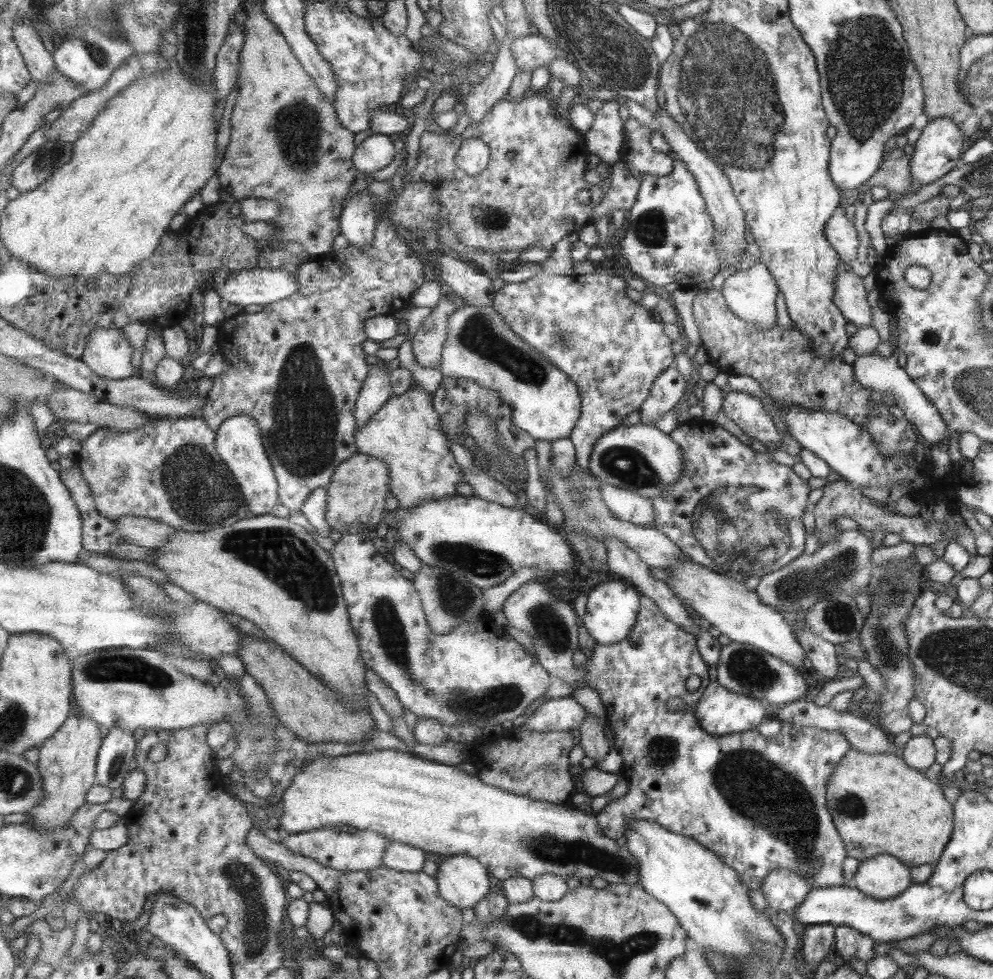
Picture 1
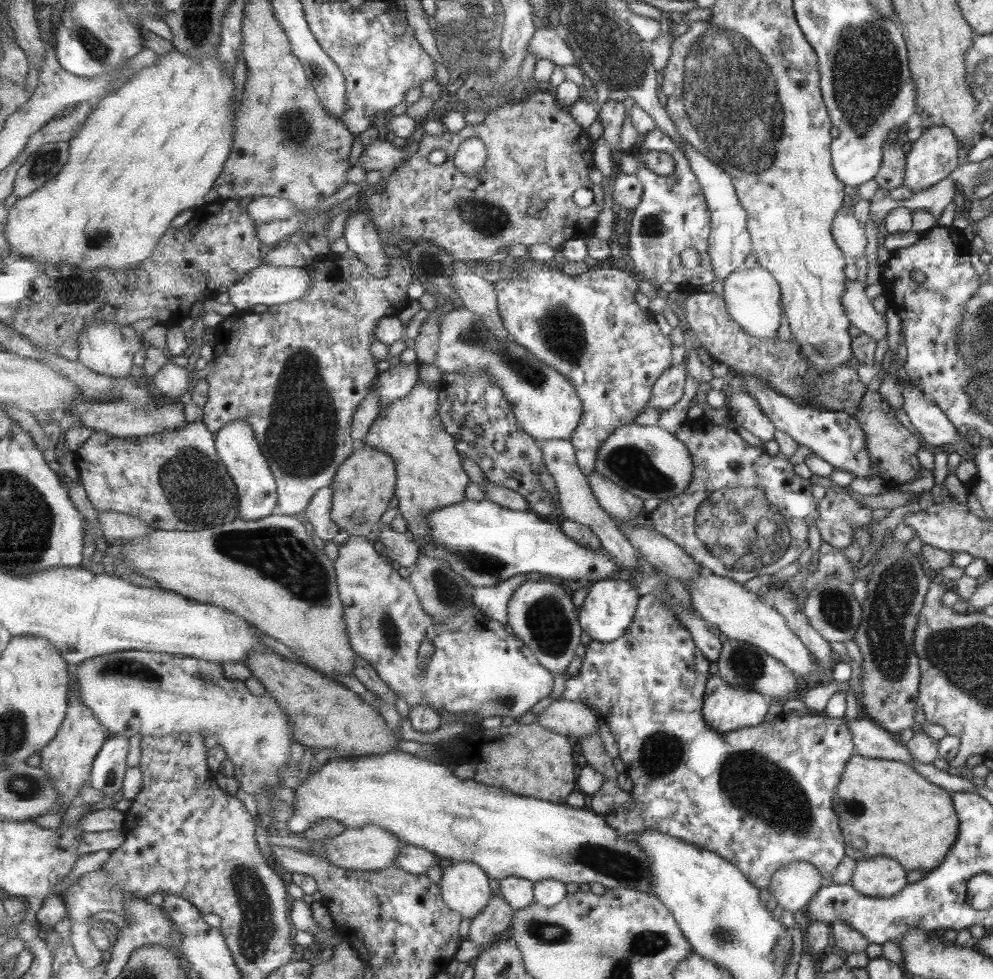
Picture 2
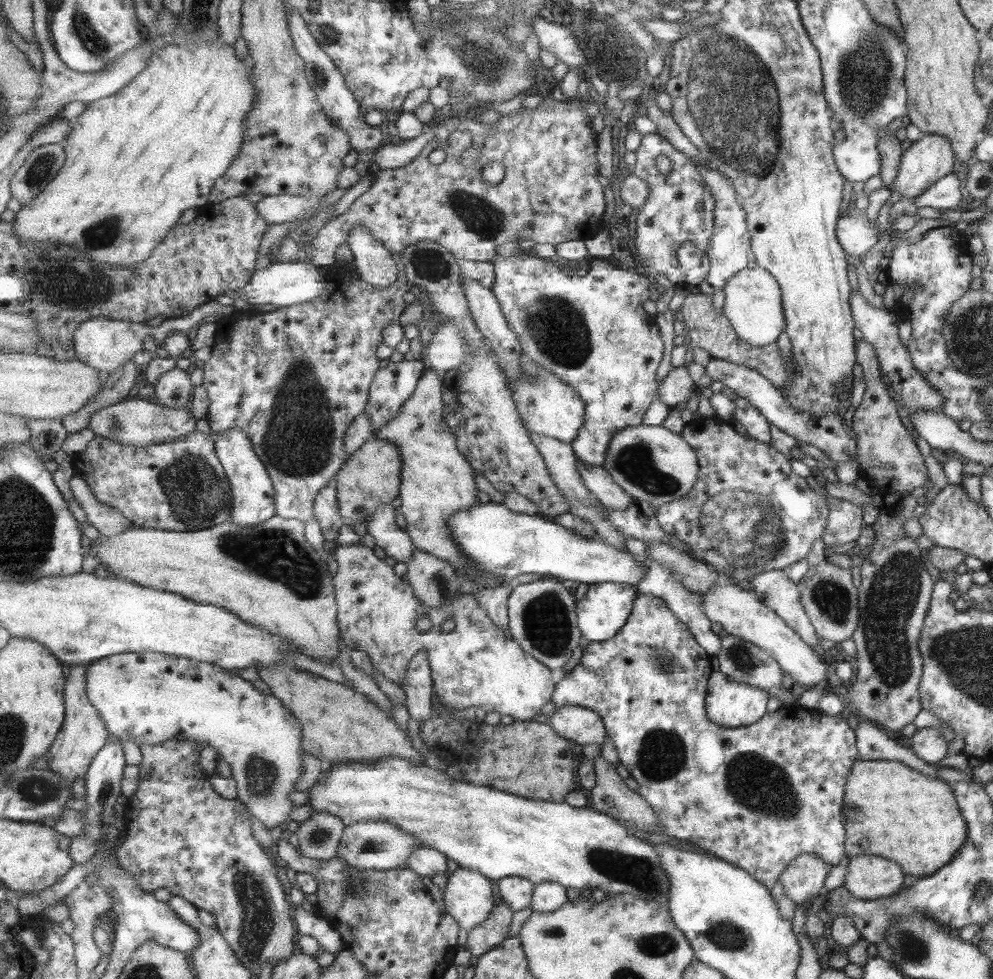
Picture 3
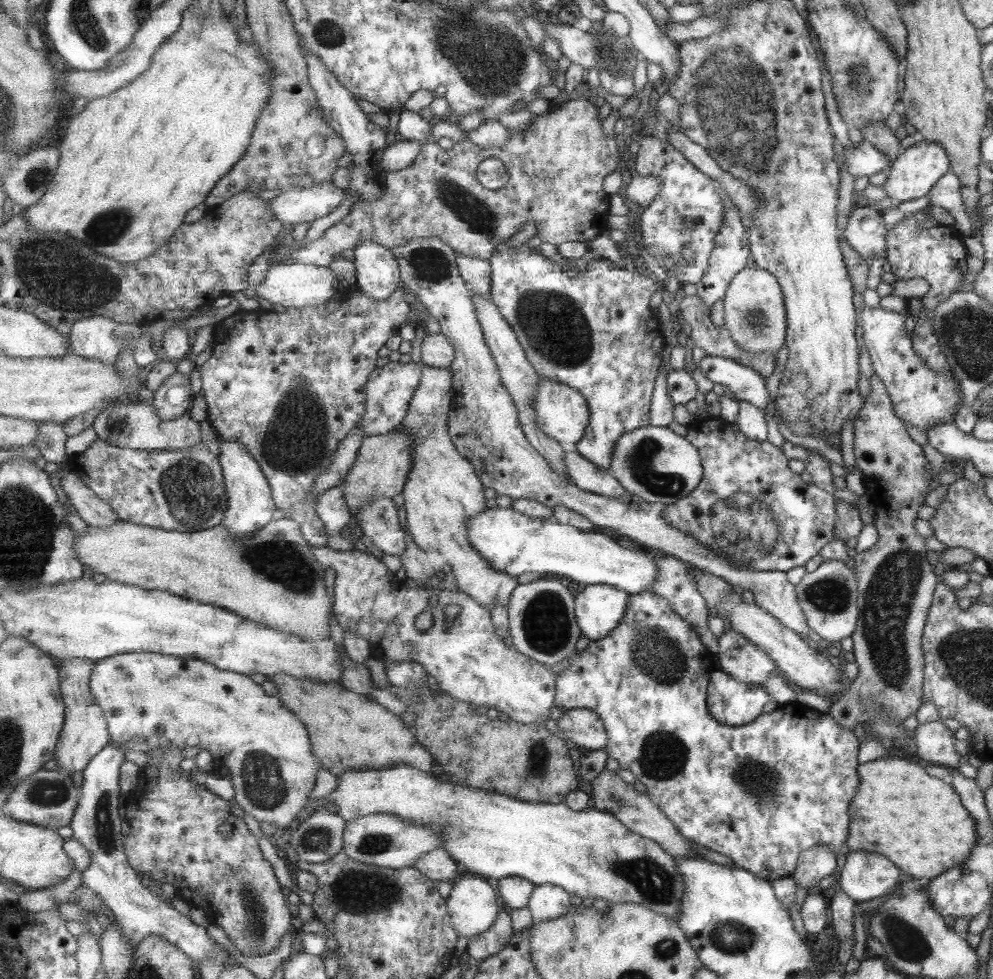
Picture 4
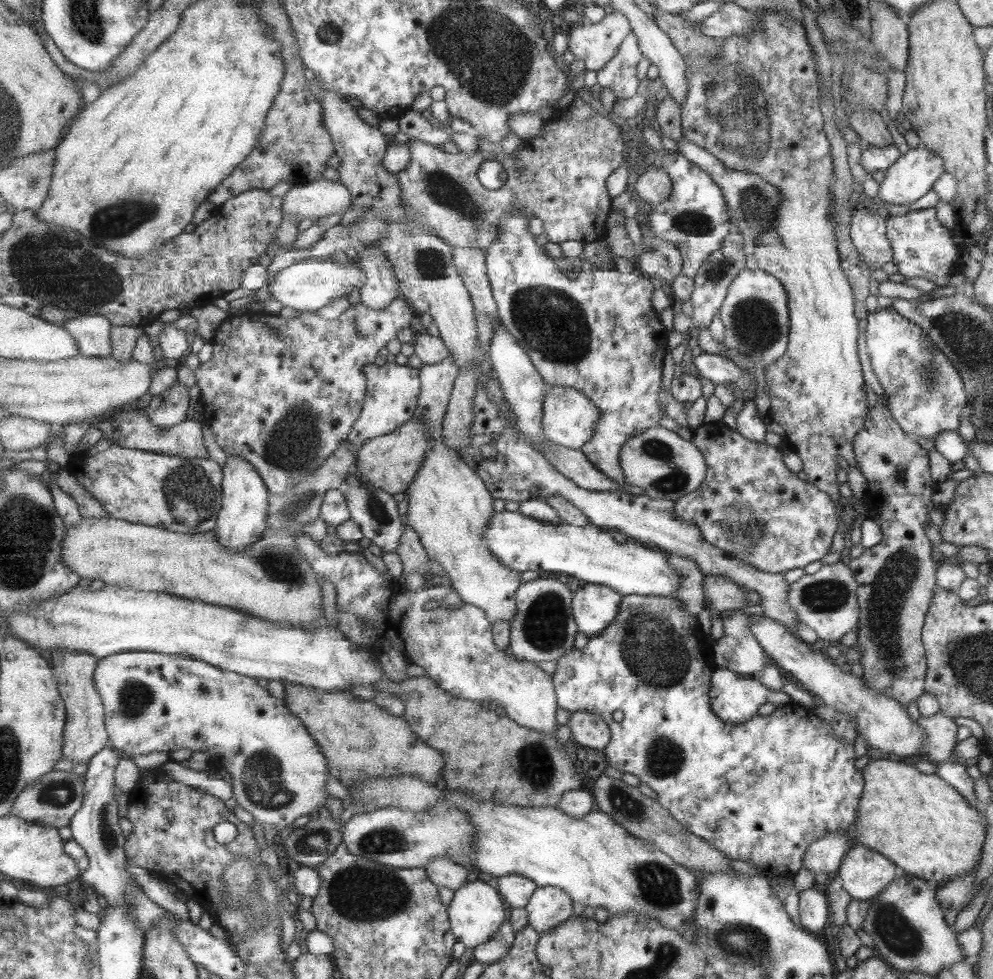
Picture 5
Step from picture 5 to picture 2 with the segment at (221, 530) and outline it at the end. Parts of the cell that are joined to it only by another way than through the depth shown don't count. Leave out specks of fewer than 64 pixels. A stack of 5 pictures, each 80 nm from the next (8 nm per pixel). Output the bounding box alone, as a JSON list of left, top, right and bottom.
[216,420,278,520]

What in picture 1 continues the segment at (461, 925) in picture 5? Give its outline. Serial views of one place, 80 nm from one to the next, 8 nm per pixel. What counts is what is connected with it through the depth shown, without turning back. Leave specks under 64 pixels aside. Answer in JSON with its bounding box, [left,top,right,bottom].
[436,856,491,907]

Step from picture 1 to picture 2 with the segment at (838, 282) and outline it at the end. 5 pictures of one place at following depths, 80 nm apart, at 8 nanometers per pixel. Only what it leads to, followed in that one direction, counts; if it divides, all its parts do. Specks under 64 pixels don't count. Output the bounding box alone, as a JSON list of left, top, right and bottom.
[841,276,886,342]

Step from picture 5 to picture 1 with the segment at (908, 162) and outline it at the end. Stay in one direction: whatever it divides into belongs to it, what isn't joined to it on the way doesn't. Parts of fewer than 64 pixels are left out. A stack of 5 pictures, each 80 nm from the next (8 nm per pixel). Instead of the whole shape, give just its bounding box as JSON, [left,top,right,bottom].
[909,118,963,185]

